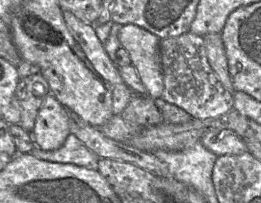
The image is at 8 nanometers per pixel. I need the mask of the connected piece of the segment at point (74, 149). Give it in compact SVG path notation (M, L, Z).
M69 134L63 146L57 150L44 151L35 147L31 153L44 161L74 164L88 169L97 169L97 163L100 159L73 134Z

